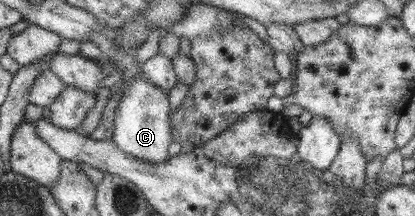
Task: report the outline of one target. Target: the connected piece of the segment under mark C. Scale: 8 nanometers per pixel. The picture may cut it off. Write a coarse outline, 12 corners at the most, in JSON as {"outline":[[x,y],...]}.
{"outline":[[158,51],[122,87],[111,137],[149,165],[170,158],[176,81]]}

